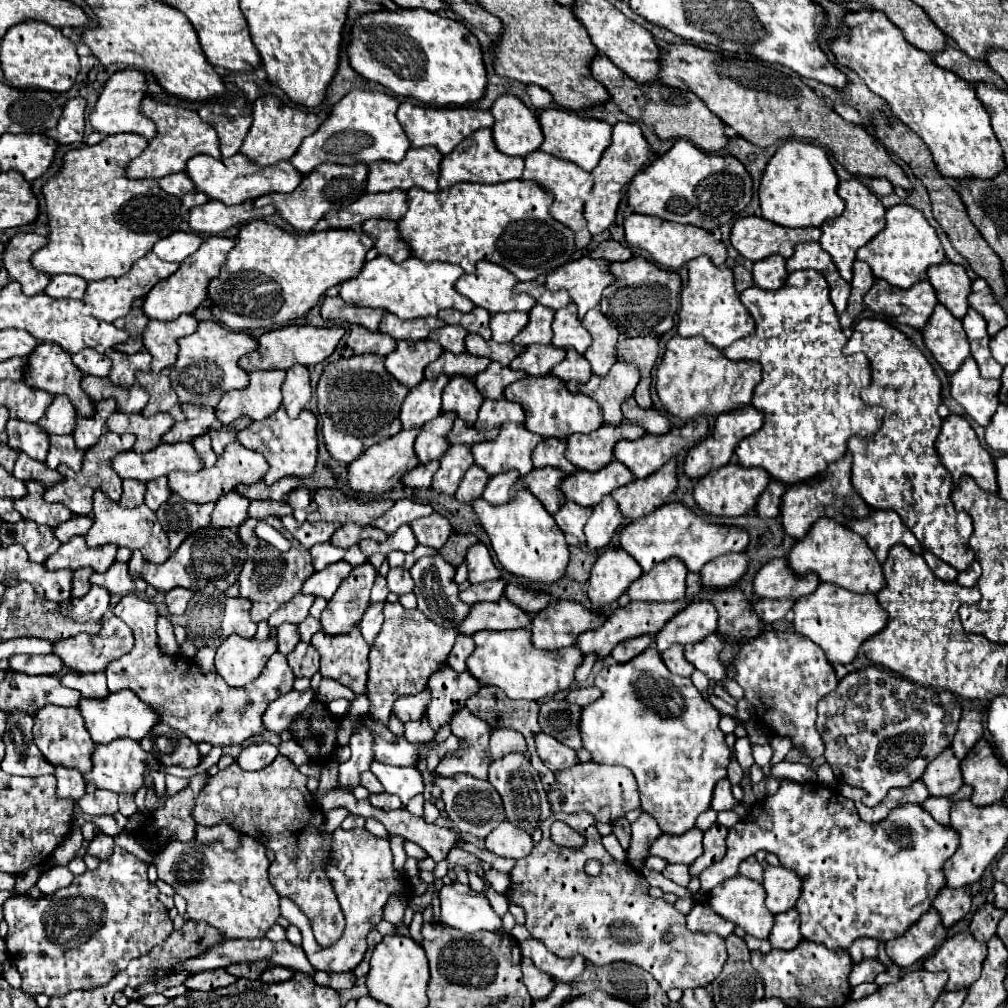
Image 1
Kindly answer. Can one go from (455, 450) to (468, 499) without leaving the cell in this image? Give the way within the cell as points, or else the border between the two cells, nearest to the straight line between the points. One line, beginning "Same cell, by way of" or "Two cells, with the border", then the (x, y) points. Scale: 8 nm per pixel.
Two cells, with the border (454, 496), (466, 471), (474, 464)

